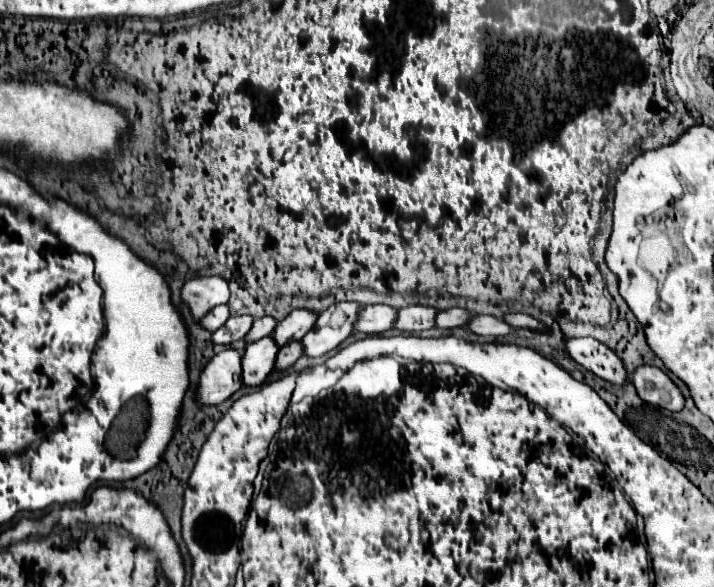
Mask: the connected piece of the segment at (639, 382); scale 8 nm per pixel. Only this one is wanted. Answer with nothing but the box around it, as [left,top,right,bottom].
[631,366,685,412]

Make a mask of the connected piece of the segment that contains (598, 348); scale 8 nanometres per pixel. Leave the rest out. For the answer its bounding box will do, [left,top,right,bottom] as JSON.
[567,338,629,386]

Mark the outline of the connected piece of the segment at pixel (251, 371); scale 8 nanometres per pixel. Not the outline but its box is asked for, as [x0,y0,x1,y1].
[243,336,279,386]

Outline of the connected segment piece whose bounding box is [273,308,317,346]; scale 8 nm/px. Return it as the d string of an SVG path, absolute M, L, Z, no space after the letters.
M307 308L293 310L283 322L277 324L273 338L277 340L279 346L285 346L289 340L301 340L305 332L313 328L315 322L317 322L317 312L307 310Z

